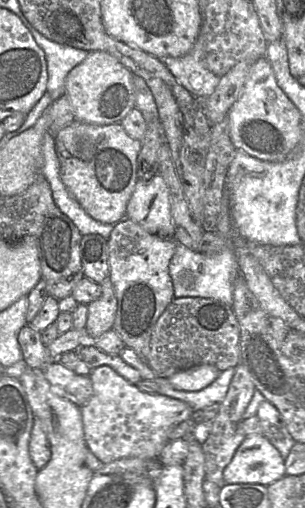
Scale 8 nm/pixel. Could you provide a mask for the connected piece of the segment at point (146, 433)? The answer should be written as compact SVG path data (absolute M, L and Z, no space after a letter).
M110 366L93 369L89 377L93 396L80 408L84 436L87 447L104 464L122 458L159 458L171 429L194 412L184 401L141 391Z

